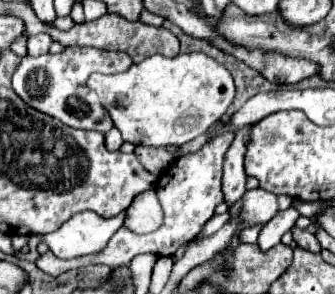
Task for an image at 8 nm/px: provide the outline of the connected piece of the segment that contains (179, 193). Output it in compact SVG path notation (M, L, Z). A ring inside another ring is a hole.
M222 133L218 137L214 137L212 141L208 141L202 149L198 149L196 153L188 153L178 157L160 177L156 183L156 197L164 209L164 223L148 233L148 235L138 235L132 233L126 225L122 225L114 237L108 241L108 245L104 251L96 253L96 255L84 255L84 257L74 257L74 259L58 259L54 257L54 253L44 253L40 255L40 259L36 261L36 265L50 273L50 275L58 275L70 269L80 269L92 263L102 263L108 267L122 267L126 265L134 255L138 253L156 253L156 255L174 255L176 249L184 243L188 243L198 231L200 227L212 217L214 209L224 201L222 197L222 189L220 189L220 177L222 177L222 161L224 161L224 153L230 147L230 141L234 139L232 133Z

